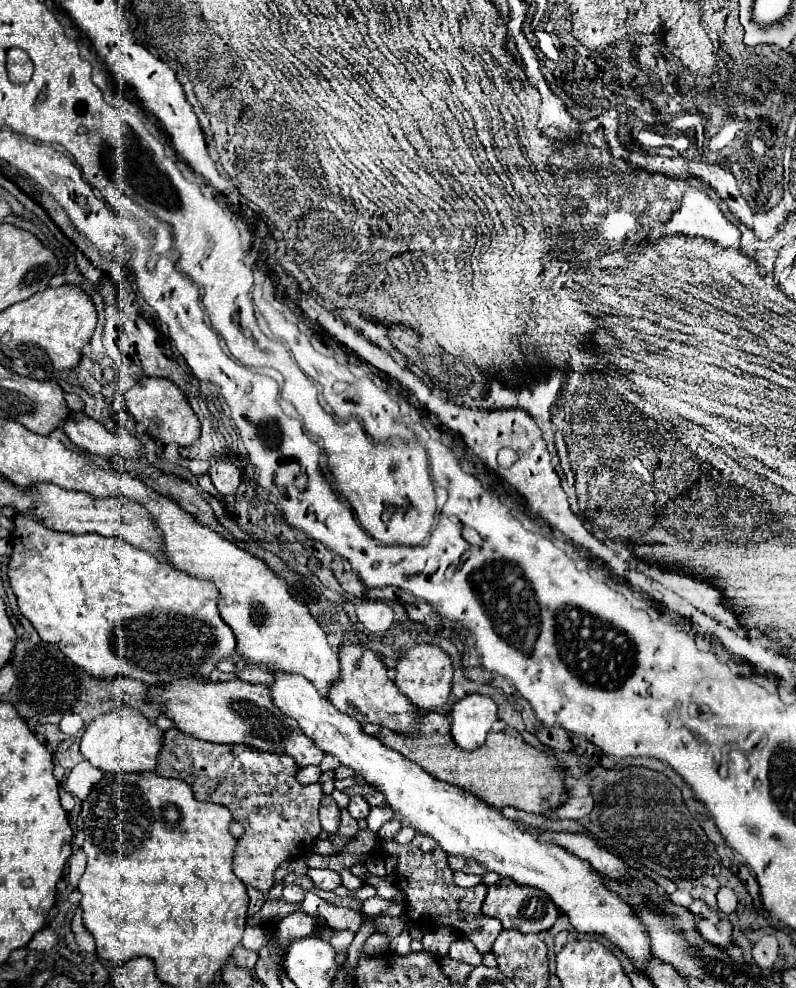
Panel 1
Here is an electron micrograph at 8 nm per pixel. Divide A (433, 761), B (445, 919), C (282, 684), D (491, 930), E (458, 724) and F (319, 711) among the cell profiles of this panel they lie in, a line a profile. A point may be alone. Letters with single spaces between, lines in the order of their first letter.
A
B D
C F
E

